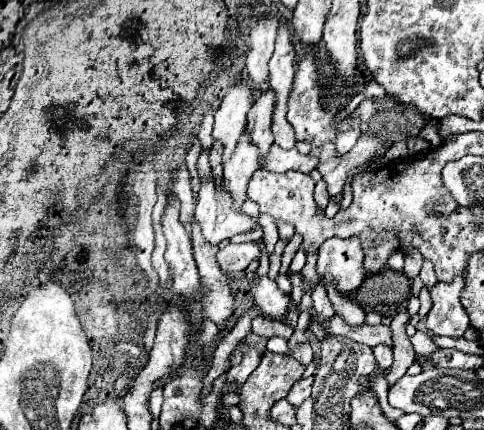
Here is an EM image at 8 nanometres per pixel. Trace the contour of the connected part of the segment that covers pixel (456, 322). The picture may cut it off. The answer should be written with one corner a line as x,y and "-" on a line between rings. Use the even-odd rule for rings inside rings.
456,276
452,282
438,282
430,288
432,310
426,316
426,328
434,336
462,338
468,330
468,314
460,306
460,292
464,288
464,278

